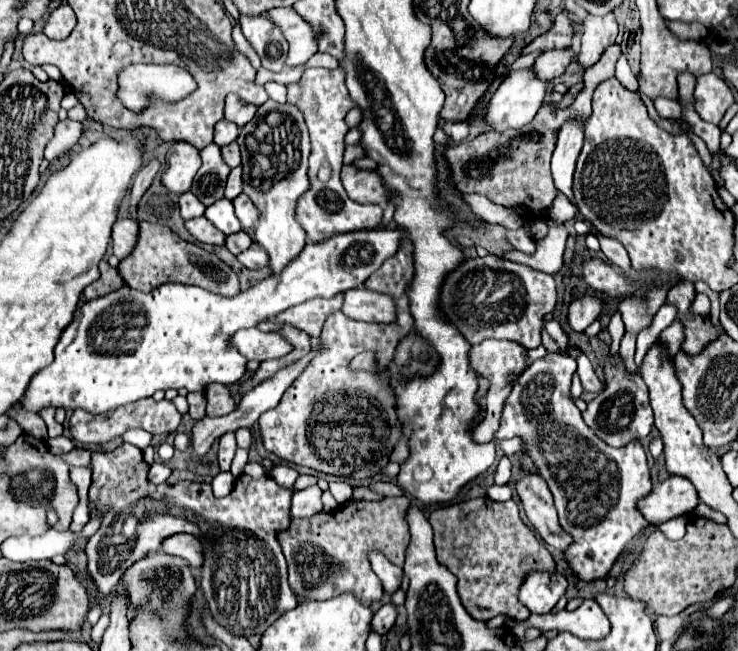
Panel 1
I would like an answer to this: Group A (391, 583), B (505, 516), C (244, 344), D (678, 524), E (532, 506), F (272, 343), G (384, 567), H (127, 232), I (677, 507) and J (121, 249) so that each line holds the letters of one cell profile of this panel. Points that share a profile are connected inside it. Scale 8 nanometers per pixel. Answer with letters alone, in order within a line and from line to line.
A G
B
C F
D
E
H J
I

